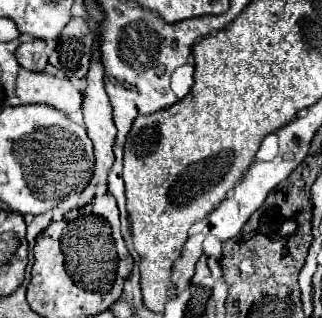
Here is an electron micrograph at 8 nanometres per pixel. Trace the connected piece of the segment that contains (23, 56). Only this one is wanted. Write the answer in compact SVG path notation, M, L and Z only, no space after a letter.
M31 40L25 44L19 44L17 48L17 62L31 70L31 72L41 72L47 66L47 52L45 52L45 42L43 40Z

